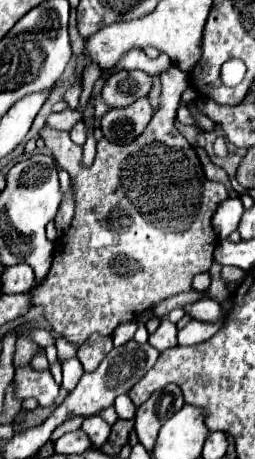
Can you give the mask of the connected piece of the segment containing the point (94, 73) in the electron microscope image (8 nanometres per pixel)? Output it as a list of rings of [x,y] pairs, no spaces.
[[[90,65],[90,69],[84,73],[84,77],[82,77],[83,90],[80,95],[79,107],[78,110],[84,116],[84,110],[92,93],[92,87],[94,87],[94,83],[96,83],[96,79],[100,77],[100,67],[96,67],[96,65]]]

